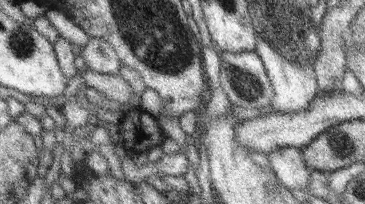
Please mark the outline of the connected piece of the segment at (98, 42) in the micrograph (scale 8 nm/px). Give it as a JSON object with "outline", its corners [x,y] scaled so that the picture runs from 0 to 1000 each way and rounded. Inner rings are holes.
{"outline":[[[241,186],[233,221],[222,230],[219,275],[236,333],[271,363],[312,368],[323,358],[323,333],[332,324],[307,225],[274,186]]]}

